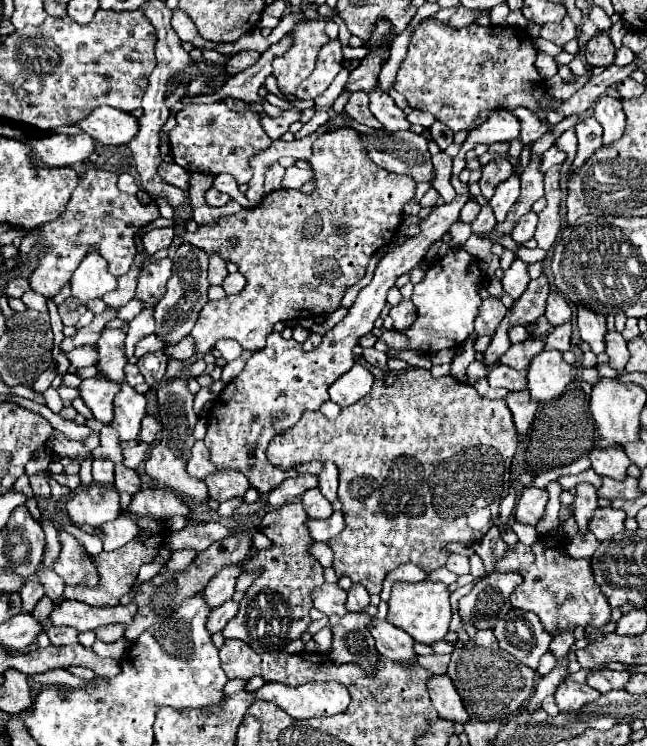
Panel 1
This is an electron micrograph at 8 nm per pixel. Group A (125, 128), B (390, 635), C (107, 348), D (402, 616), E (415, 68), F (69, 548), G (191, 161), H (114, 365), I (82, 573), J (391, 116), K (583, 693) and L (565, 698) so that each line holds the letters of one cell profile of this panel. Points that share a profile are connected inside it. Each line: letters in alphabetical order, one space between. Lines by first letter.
A
B
C H
D
E
F I
G
J
K L

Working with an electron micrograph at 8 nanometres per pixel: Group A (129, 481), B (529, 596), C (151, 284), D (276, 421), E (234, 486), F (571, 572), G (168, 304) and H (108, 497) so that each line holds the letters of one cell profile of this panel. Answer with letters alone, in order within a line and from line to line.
A
B F
C
D
E
G
H

